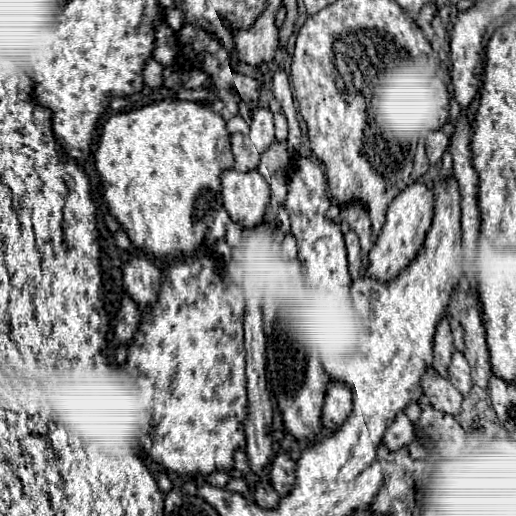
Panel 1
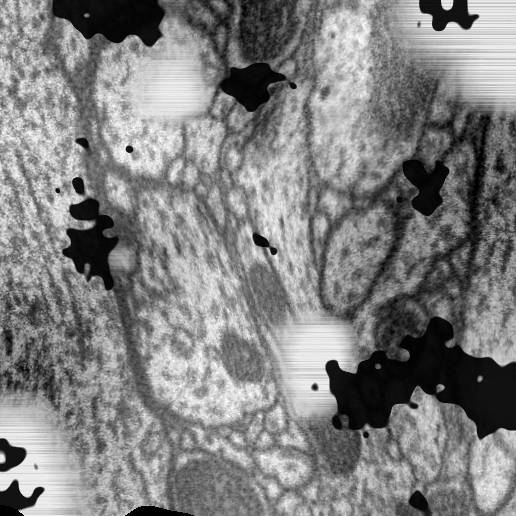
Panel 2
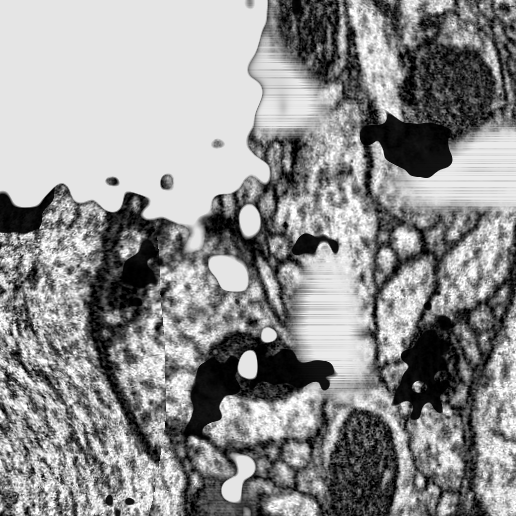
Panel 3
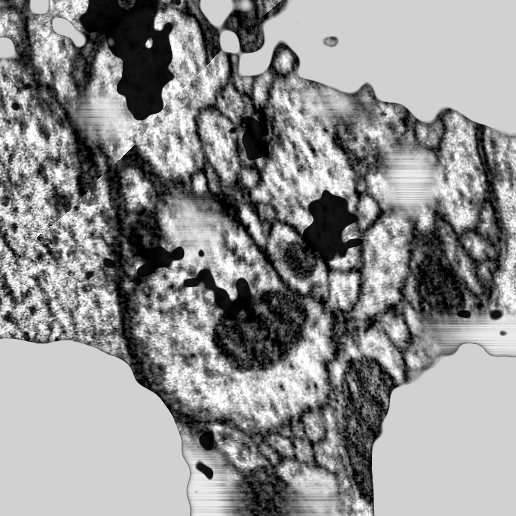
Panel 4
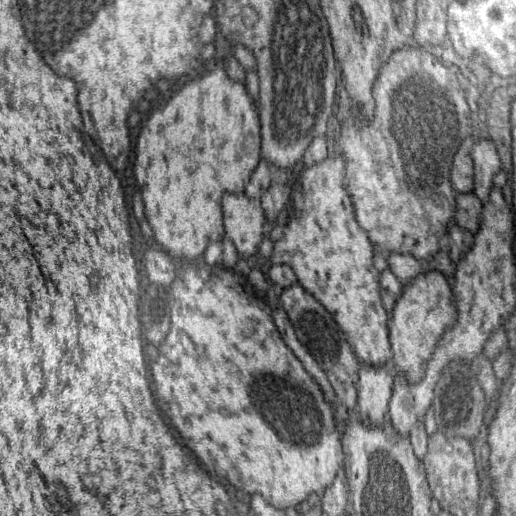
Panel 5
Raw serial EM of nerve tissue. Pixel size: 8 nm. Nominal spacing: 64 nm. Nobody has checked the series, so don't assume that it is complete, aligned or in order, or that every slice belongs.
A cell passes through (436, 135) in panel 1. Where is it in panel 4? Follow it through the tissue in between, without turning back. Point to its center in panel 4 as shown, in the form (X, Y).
(429, 130)

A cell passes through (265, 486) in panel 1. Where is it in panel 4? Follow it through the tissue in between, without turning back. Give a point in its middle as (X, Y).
(304, 449)

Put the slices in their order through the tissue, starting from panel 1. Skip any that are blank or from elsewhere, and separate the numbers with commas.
1, 2, 5, 3, 4

